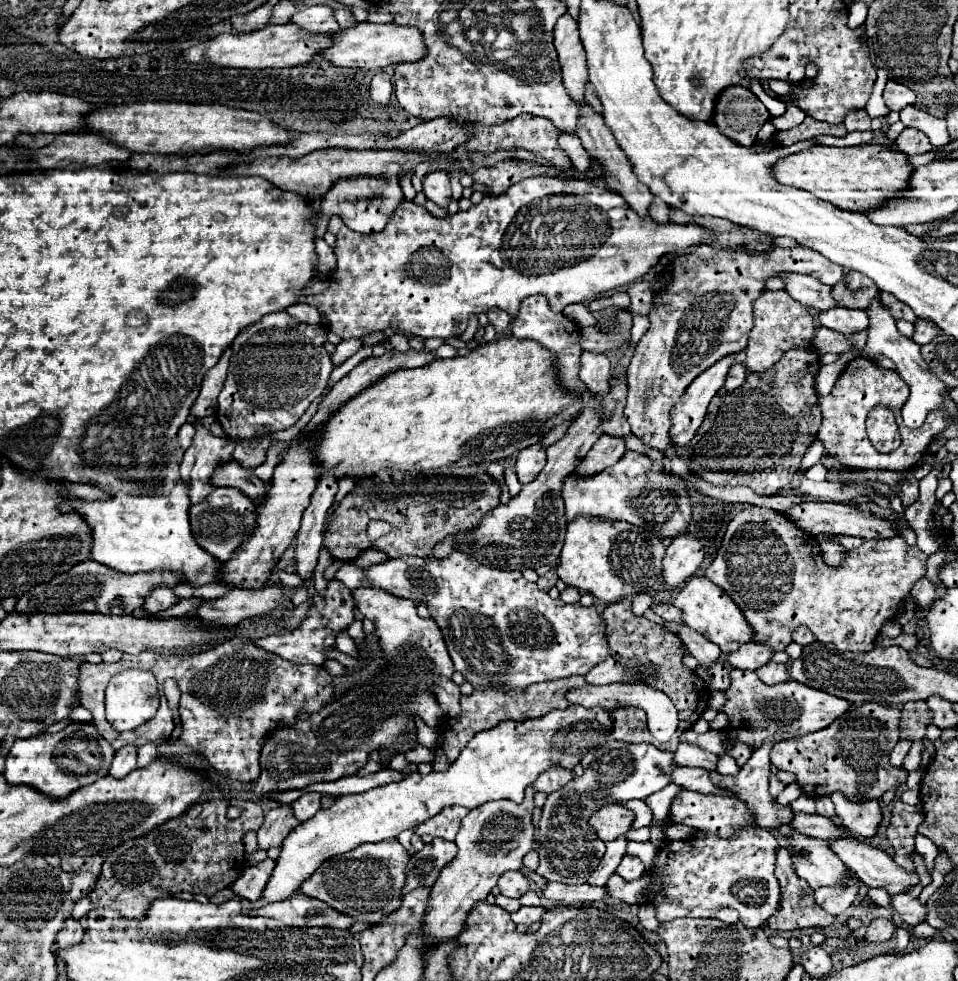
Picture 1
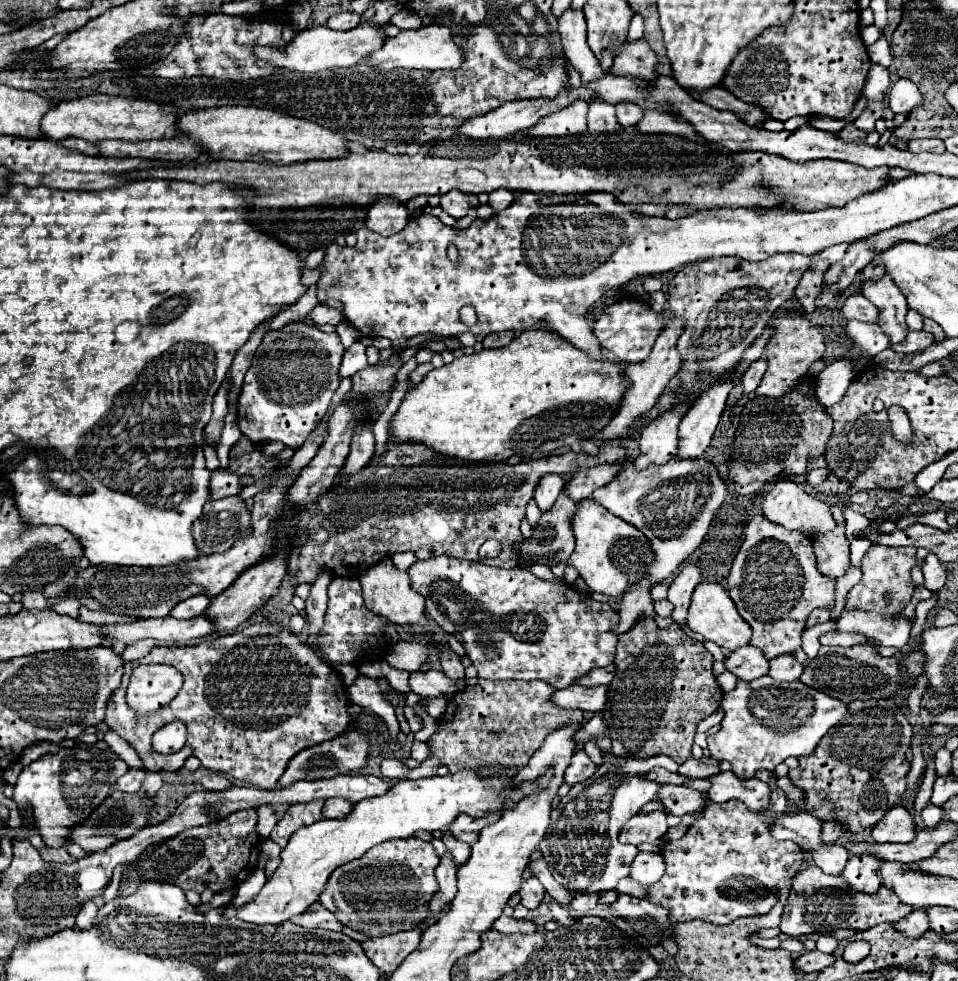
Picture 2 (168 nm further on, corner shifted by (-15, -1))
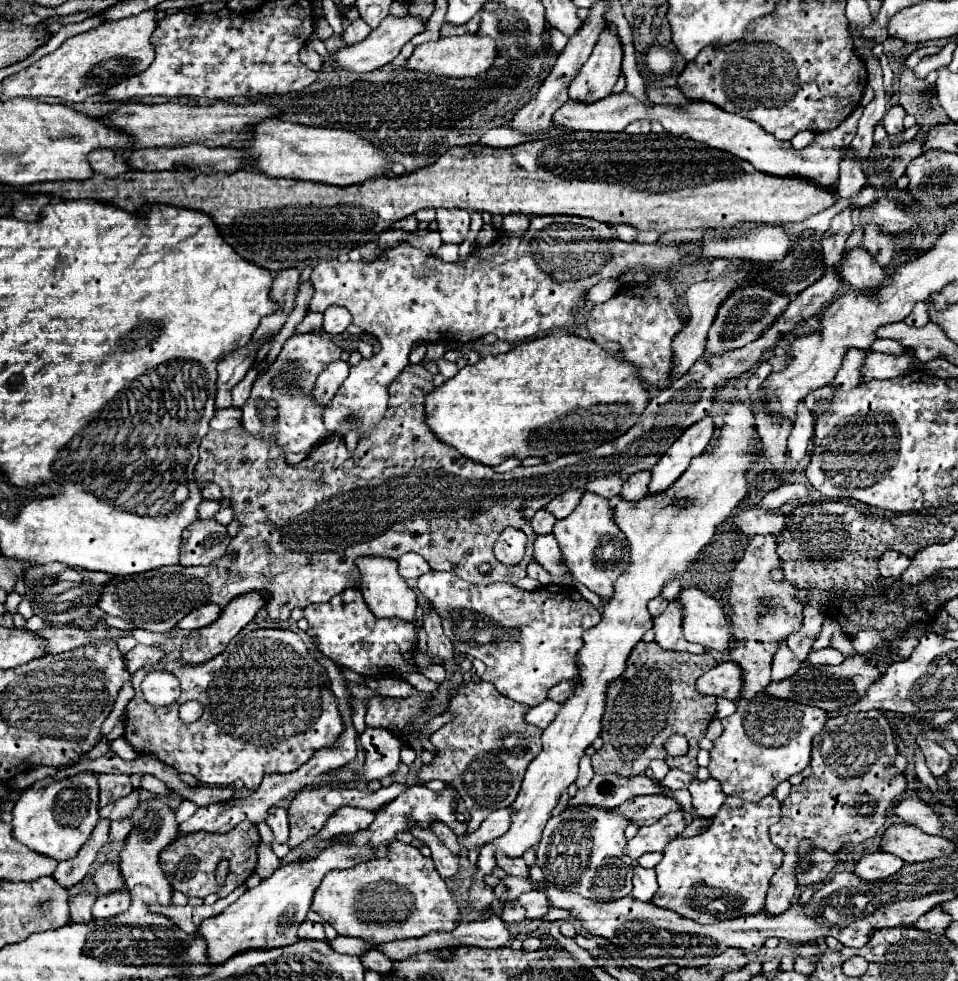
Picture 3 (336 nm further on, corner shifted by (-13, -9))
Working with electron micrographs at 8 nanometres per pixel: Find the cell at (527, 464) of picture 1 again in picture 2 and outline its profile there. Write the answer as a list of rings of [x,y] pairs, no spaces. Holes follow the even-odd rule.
[[[545,475],[543,479],[539,479],[539,483],[535,487],[535,501],[537,501],[539,509],[541,511],[551,509],[561,489],[563,489],[563,479],[559,475]]]

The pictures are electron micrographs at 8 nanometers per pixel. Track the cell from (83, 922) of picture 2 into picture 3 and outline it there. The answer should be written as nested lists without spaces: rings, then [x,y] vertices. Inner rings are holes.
[[[79,893],[69,897],[69,907],[71,907],[71,923],[89,923],[91,921],[91,907],[95,903],[93,893]]]

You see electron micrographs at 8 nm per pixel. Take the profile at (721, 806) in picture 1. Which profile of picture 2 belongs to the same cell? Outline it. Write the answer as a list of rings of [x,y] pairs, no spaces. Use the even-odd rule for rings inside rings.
[[[663,785],[659,795],[659,801],[663,801],[665,809],[671,811],[673,815],[697,815],[701,813],[701,809],[705,807],[707,793],[701,793],[697,789],[689,789],[689,787],[679,787],[679,785]]]

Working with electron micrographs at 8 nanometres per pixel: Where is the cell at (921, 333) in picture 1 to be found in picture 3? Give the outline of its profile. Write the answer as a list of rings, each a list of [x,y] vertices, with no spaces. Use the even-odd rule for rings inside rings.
[[[913,351],[903,355],[885,355],[885,353],[869,353],[861,367],[861,379],[873,381],[873,379],[893,379],[899,375],[905,375],[909,369],[909,363],[913,359]]]

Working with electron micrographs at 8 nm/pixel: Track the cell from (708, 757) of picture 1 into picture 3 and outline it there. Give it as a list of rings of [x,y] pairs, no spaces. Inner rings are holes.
[[[671,769],[665,779],[661,779],[661,785],[667,789],[687,789],[689,783],[693,781],[693,775],[681,771],[681,769]]]

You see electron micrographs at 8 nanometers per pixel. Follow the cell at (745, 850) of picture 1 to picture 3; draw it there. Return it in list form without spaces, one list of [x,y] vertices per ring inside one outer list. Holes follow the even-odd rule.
[[[773,795],[757,803],[727,797],[705,833],[691,839],[677,837],[665,847],[663,861],[655,867],[659,891],[651,901],[697,923],[737,919],[761,911],[769,881],[783,861],[783,851],[769,839],[769,827],[777,823],[779,815],[781,805]]]

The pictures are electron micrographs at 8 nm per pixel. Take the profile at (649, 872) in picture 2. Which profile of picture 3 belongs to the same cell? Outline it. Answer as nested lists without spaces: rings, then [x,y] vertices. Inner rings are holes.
[[[635,867],[633,873],[633,891],[631,897],[639,899],[639,901],[651,901],[653,895],[657,893],[657,877],[653,869],[643,869],[643,867]]]

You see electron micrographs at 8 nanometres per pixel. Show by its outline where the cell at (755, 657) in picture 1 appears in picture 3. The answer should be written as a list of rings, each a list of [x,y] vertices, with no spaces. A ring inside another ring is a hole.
[[[719,663],[697,679],[697,693],[735,701],[741,695],[741,683],[741,667],[737,663]]]

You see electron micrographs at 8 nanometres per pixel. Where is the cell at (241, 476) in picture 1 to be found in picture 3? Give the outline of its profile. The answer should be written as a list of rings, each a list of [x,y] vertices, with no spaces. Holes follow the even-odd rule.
[[[203,499],[203,501],[201,501],[201,507],[197,507],[197,517],[199,517],[199,519],[211,519],[219,509],[221,509],[221,503],[219,503],[219,501]]]

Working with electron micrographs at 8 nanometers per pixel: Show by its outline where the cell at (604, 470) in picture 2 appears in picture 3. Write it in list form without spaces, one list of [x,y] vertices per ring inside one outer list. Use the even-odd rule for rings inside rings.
[[[569,489],[569,491],[557,495],[555,499],[551,499],[543,509],[549,511],[549,513],[553,513],[555,519],[565,519],[565,517],[577,507],[581,495],[583,495],[583,491],[579,491],[579,489]]]

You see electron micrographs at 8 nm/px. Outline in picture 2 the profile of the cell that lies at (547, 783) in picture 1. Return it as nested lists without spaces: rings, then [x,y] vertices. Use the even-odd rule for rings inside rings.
[[[577,751],[577,753],[573,755],[573,759],[571,759],[571,765],[569,765],[567,771],[565,771],[565,783],[573,787],[573,785],[589,779],[589,777],[595,773],[595,769],[597,769],[597,767],[595,767],[595,763],[587,757],[587,753],[585,753],[585,751]]]

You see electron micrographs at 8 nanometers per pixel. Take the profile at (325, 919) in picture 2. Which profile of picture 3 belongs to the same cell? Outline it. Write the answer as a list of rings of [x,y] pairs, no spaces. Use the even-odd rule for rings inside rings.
[[[303,921],[299,927],[299,939],[325,939],[323,925],[313,921]]]

